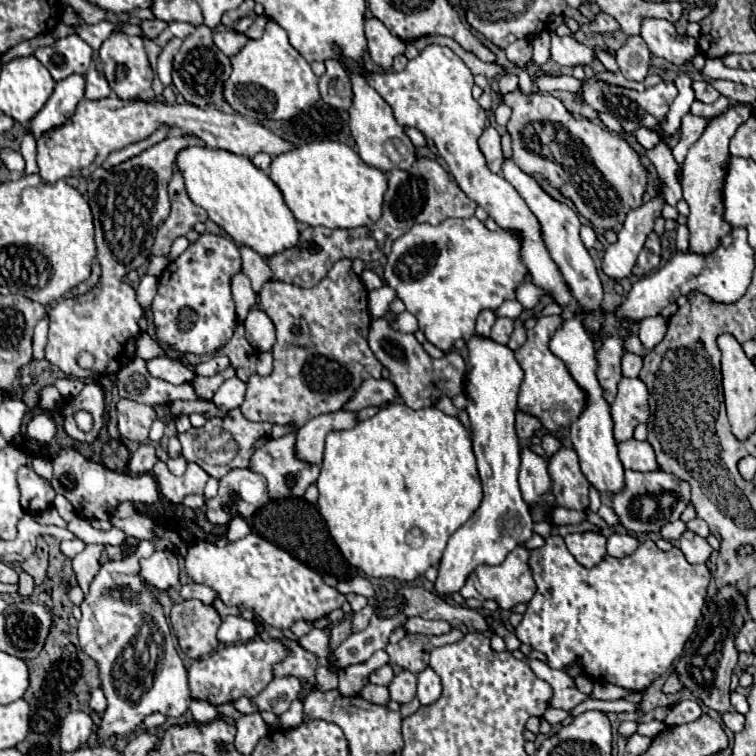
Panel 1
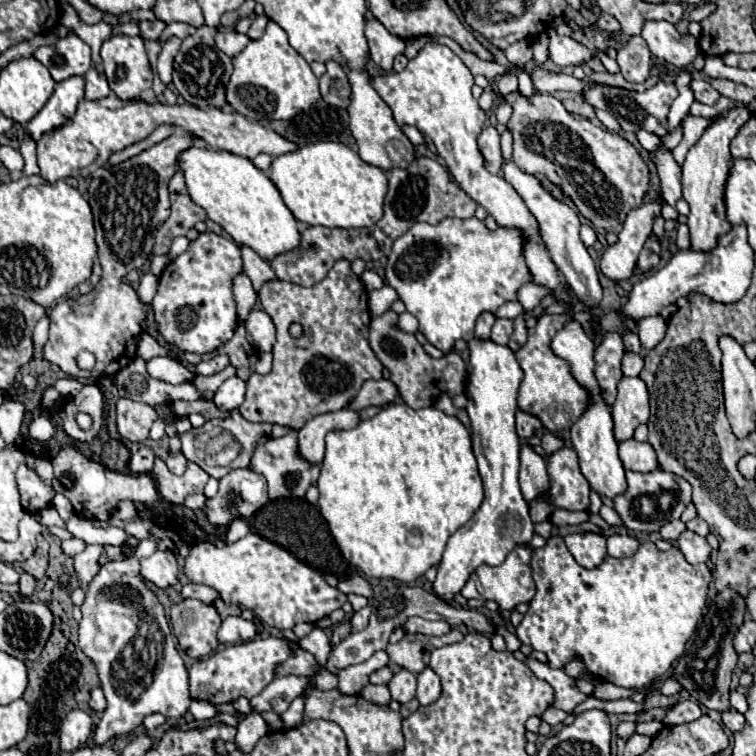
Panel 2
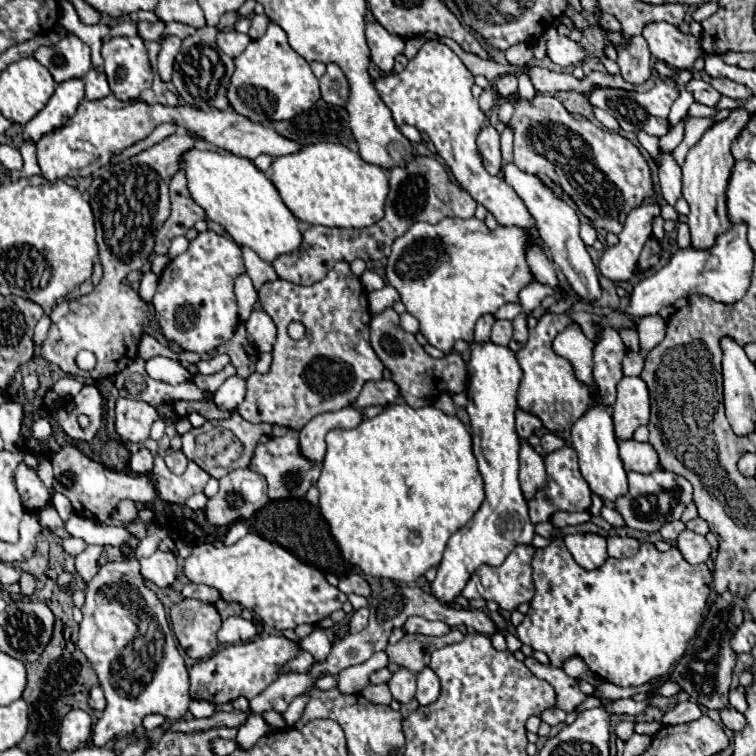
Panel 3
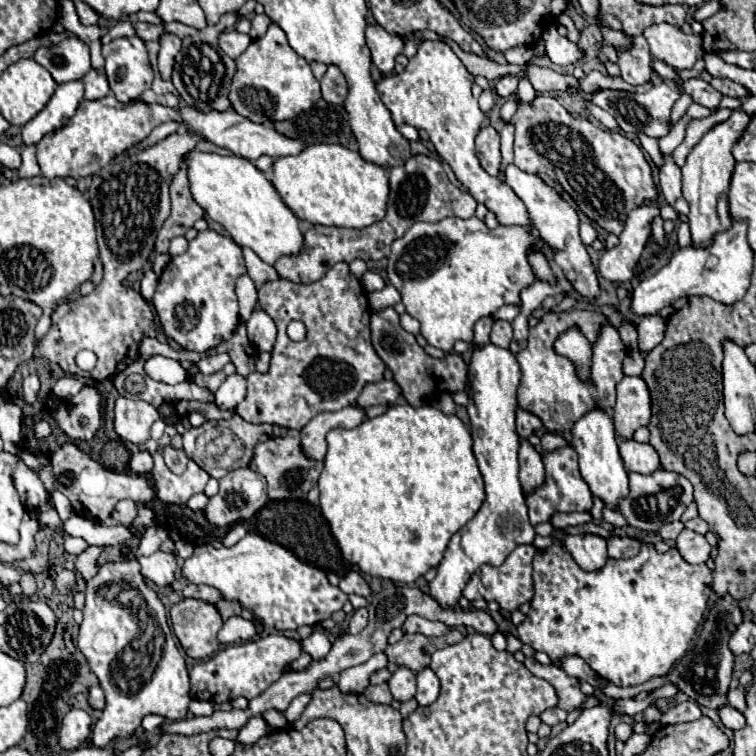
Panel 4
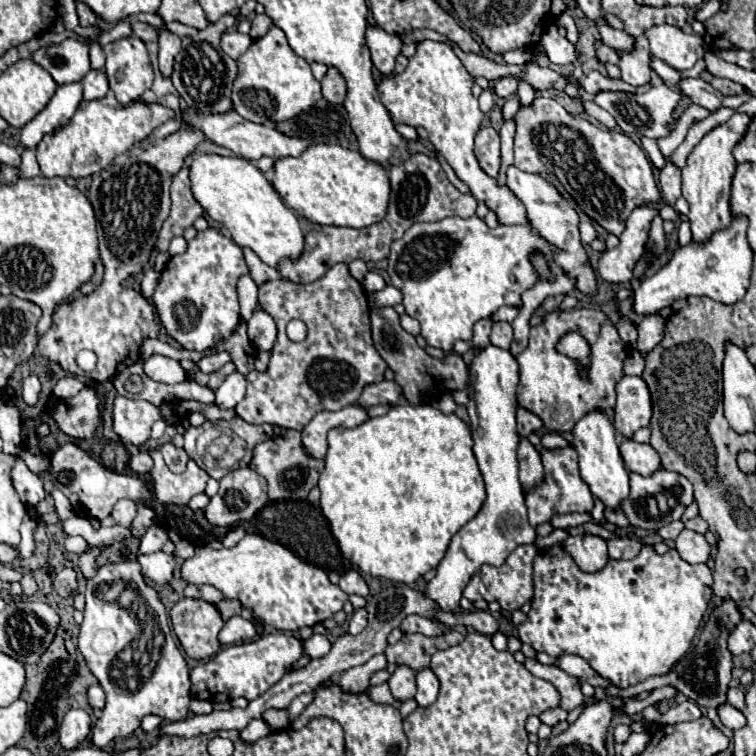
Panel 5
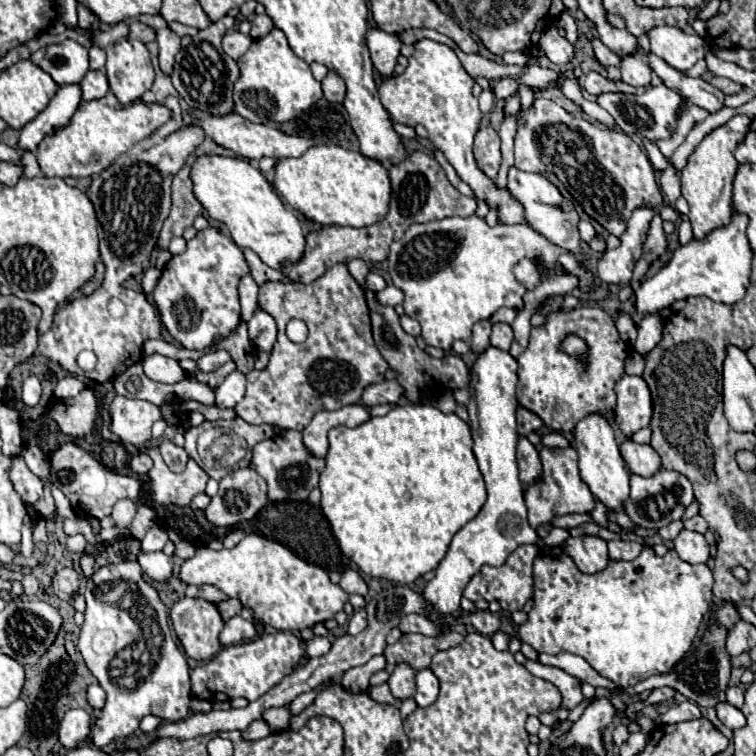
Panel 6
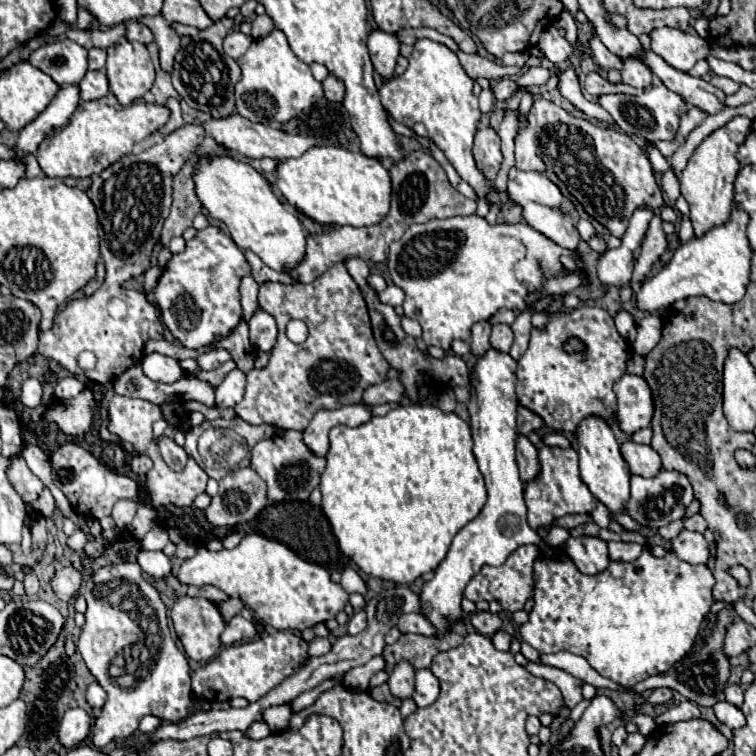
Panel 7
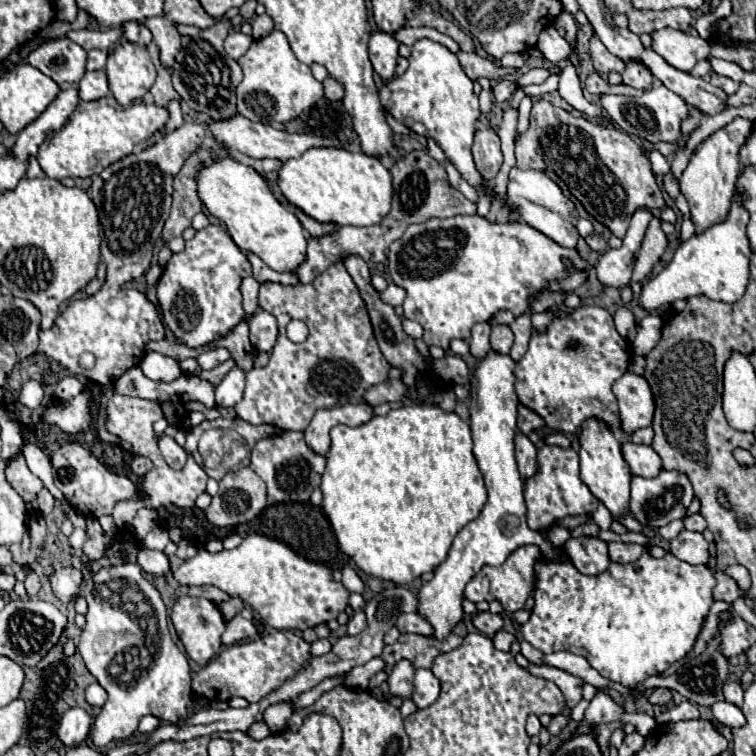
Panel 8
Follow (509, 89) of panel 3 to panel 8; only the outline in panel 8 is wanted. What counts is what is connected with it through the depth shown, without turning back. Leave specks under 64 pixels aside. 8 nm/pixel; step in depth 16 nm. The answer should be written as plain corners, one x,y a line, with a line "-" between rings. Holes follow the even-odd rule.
504,78
504,80
494,82
492,92
494,92
496,102
506,102
506,100
510,100
516,88
518,88
518,84
516,84
516,82
512,82
512,80
506,80
506,78

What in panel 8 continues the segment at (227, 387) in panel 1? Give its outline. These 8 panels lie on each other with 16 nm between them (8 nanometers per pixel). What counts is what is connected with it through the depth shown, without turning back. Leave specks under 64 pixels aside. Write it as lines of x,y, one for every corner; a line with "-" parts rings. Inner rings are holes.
240,368
230,370
222,384
216,386
216,406
218,408
228,408
228,406
236,406
242,400
244,394
244,386
246,386
246,374

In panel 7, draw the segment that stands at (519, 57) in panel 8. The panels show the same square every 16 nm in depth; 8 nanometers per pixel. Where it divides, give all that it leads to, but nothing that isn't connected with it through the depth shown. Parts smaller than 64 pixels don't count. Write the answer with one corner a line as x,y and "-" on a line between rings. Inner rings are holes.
508,52
502,56
502,62
506,66
524,66
528,58
530,58
528,52

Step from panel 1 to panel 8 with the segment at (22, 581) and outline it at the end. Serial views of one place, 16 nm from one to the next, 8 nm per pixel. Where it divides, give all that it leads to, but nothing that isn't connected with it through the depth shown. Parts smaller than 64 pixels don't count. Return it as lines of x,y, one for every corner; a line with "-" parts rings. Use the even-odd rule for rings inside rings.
28,572
26,580
24,580
24,586
26,586
28,596
36,596
38,590
40,590
40,578
34,572

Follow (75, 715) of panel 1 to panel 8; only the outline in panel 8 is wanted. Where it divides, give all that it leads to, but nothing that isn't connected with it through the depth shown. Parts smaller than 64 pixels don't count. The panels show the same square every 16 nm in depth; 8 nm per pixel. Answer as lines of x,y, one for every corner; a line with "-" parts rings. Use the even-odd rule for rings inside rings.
70,708
58,728
58,738
66,748
78,746
80,742
84,742
84,738
88,736
92,726
92,718
88,716
86,710
82,708

